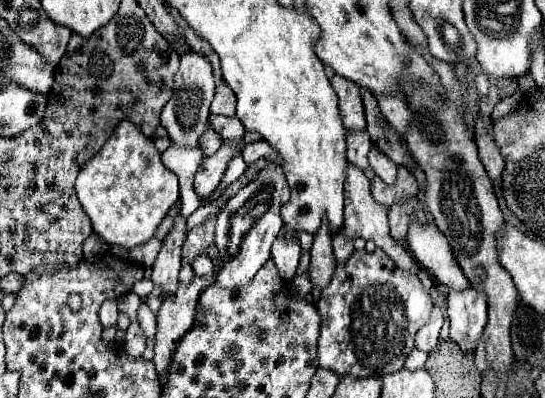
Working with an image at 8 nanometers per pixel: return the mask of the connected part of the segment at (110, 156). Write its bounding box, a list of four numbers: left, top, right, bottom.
[74,121,178,249]

